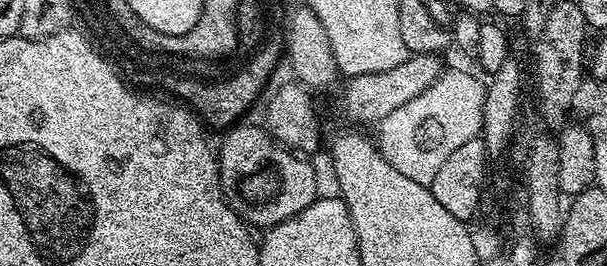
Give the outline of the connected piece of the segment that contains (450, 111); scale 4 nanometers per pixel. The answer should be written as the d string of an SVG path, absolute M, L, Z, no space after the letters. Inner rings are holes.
M445 70L438 77L438 81L430 85L430 89L418 93L418 97L414 97L412 101L406 101L406 105L394 109L390 117L379 123L377 131L380 132L374 135L374 139L381 155L386 157L386 161L390 161L390 165L394 165L394 169L398 169L398 173L410 177L410 181L418 181L418 185L431 187L434 176L437 175L438 169L442 169L446 157L450 157L450 153L454 153L454 149L458 149L464 142L481 134L484 126L485 90L485 84L479 83L470 72Z

